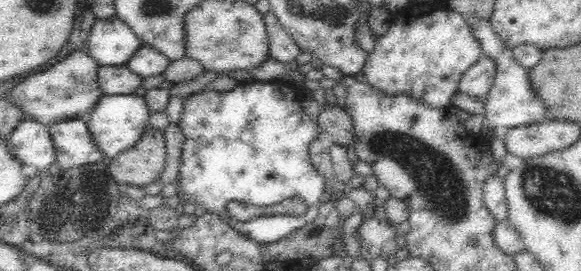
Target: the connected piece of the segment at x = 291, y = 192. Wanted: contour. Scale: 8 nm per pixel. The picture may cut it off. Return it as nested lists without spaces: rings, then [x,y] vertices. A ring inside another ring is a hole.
[[[252,79],[237,83],[228,91],[206,87],[184,94],[181,103],[182,114],[176,125],[184,134],[184,145],[176,180],[190,204],[204,208],[236,232],[261,244],[290,235],[318,215],[320,195],[325,191],[324,177],[308,157],[308,143],[318,131],[300,101],[286,95],[278,83]],[[284,199],[303,200],[307,209],[299,216],[275,213],[253,217],[249,222],[236,221],[225,214],[228,201],[268,207]]]

